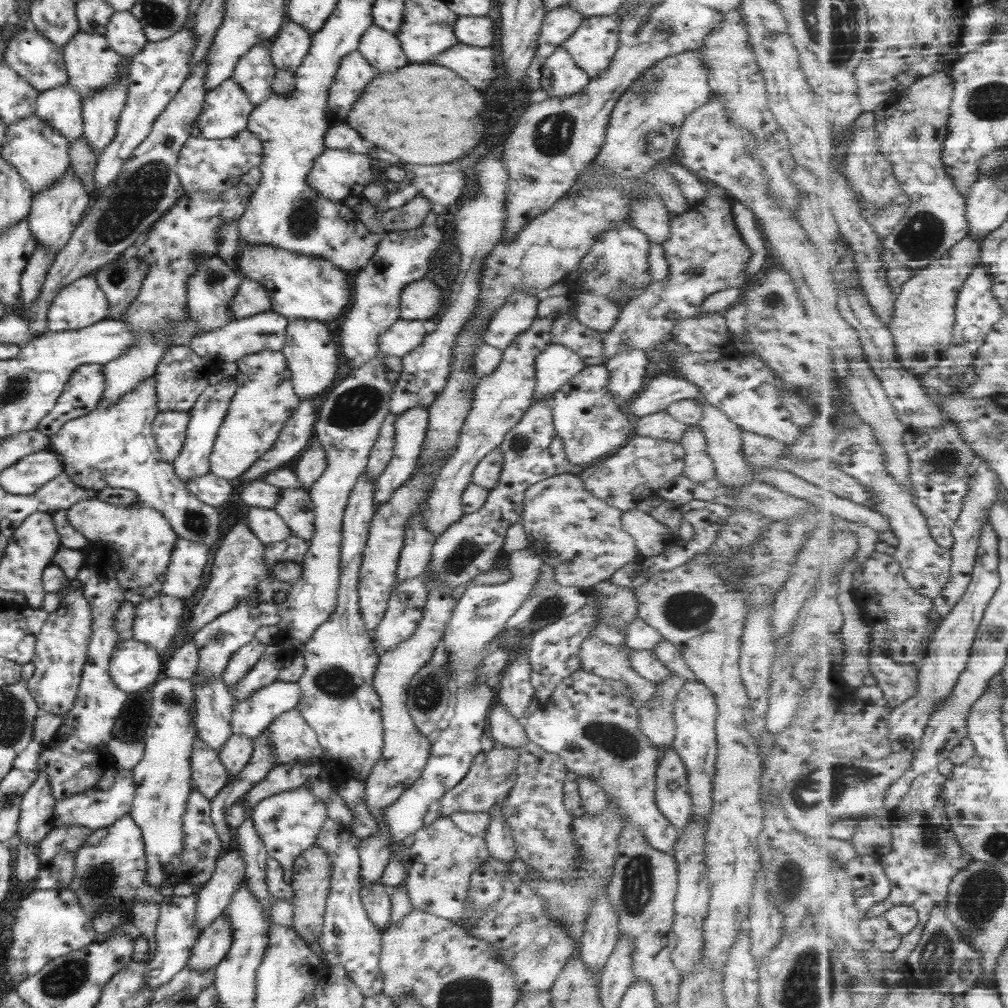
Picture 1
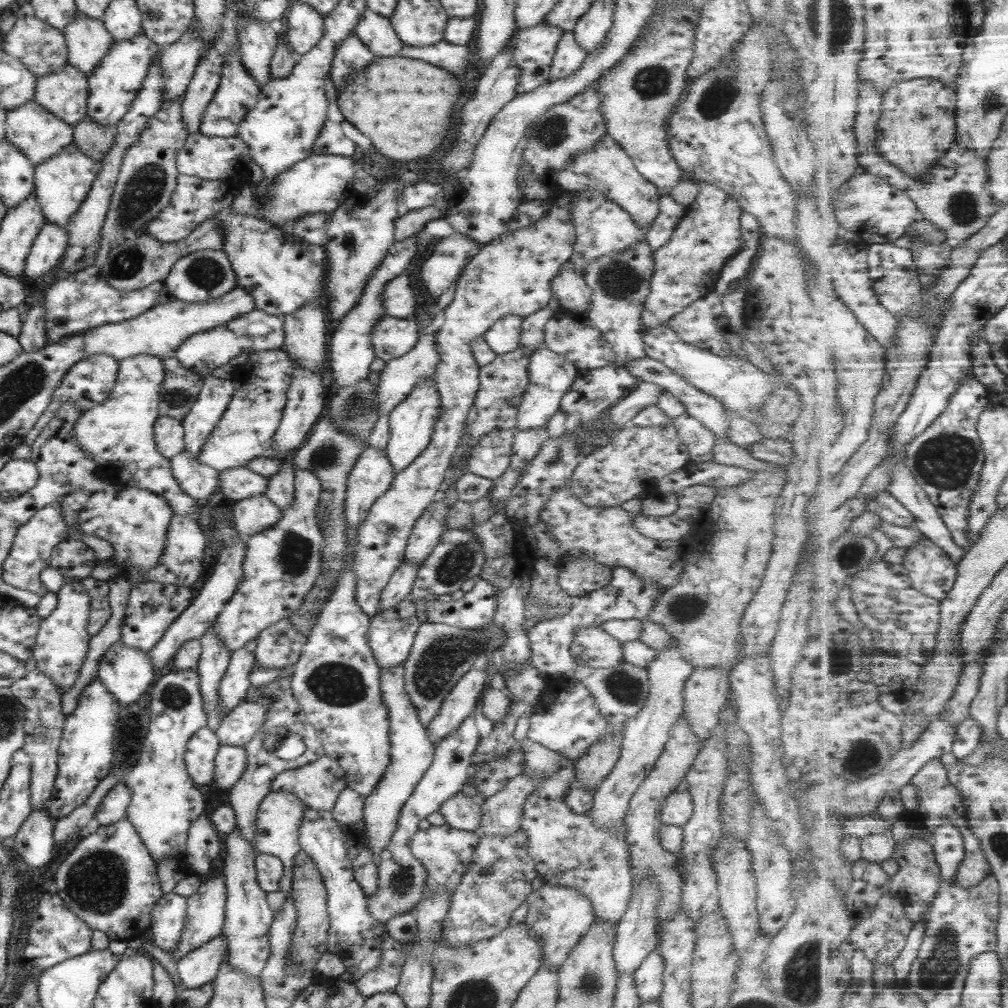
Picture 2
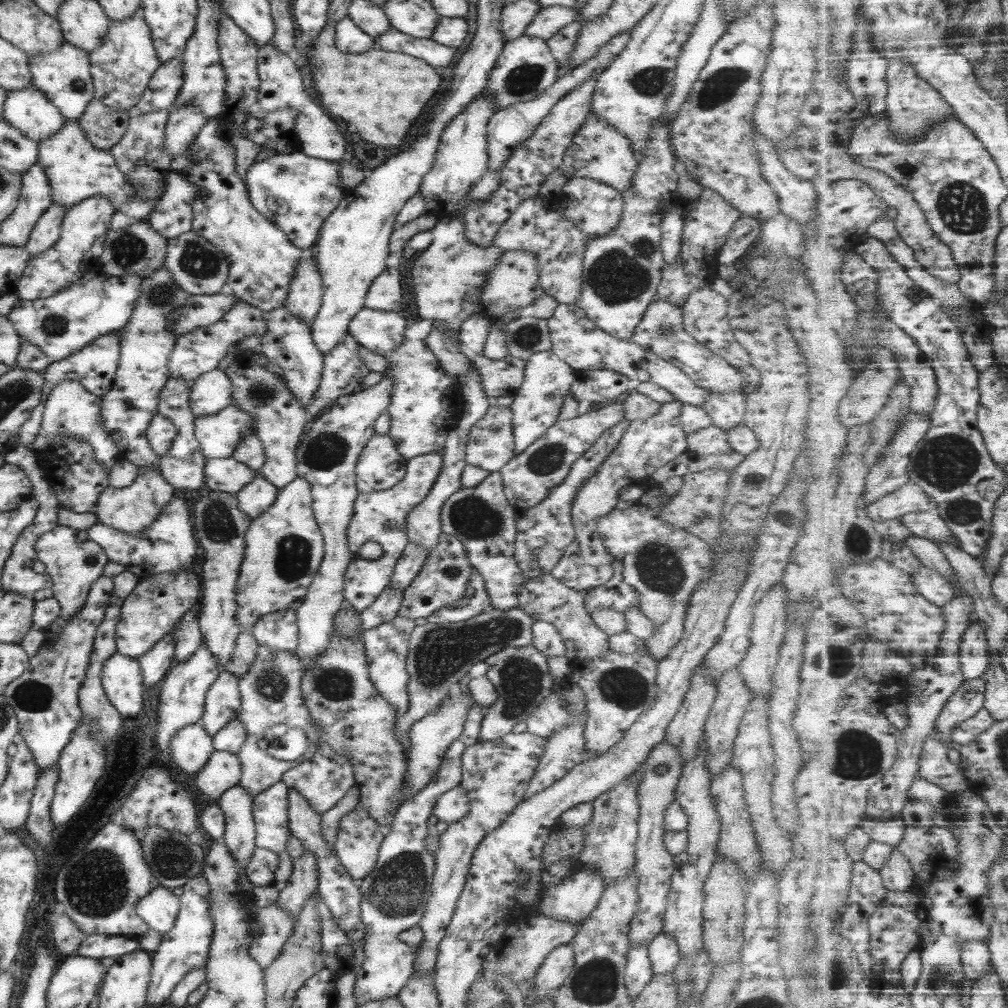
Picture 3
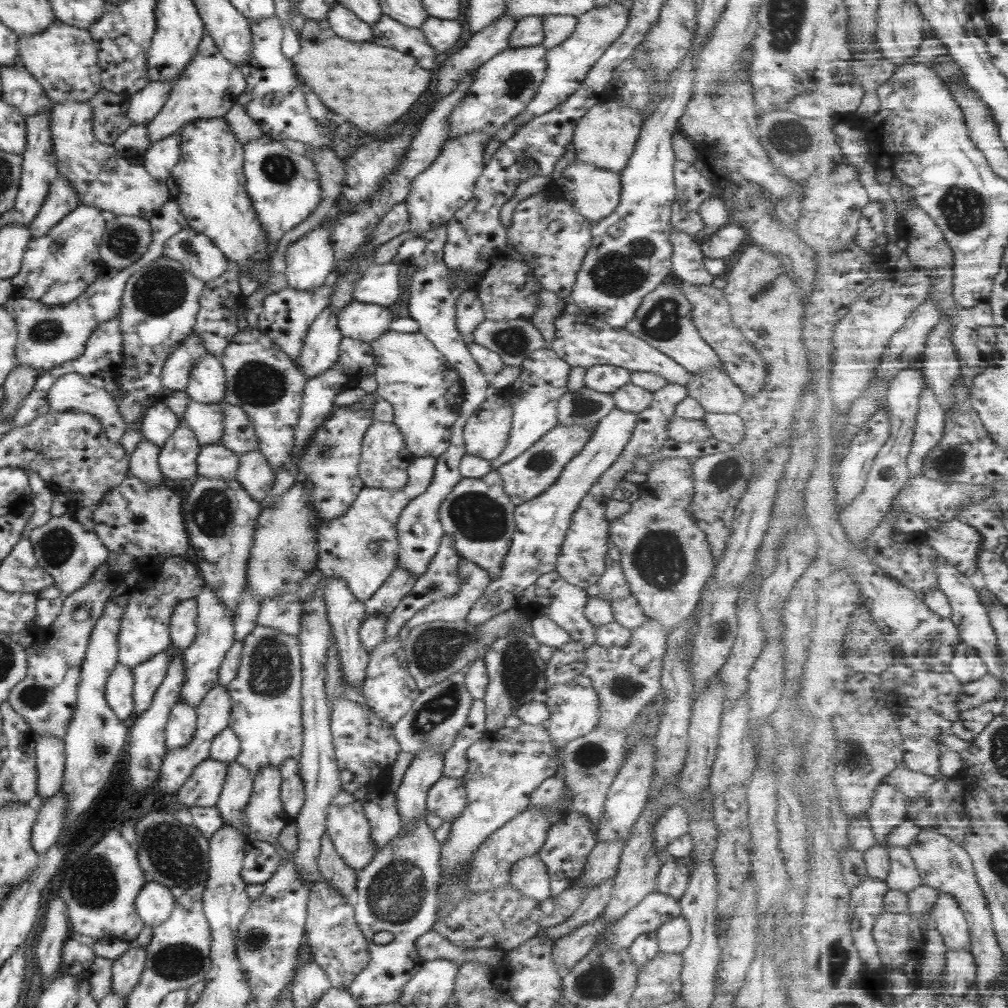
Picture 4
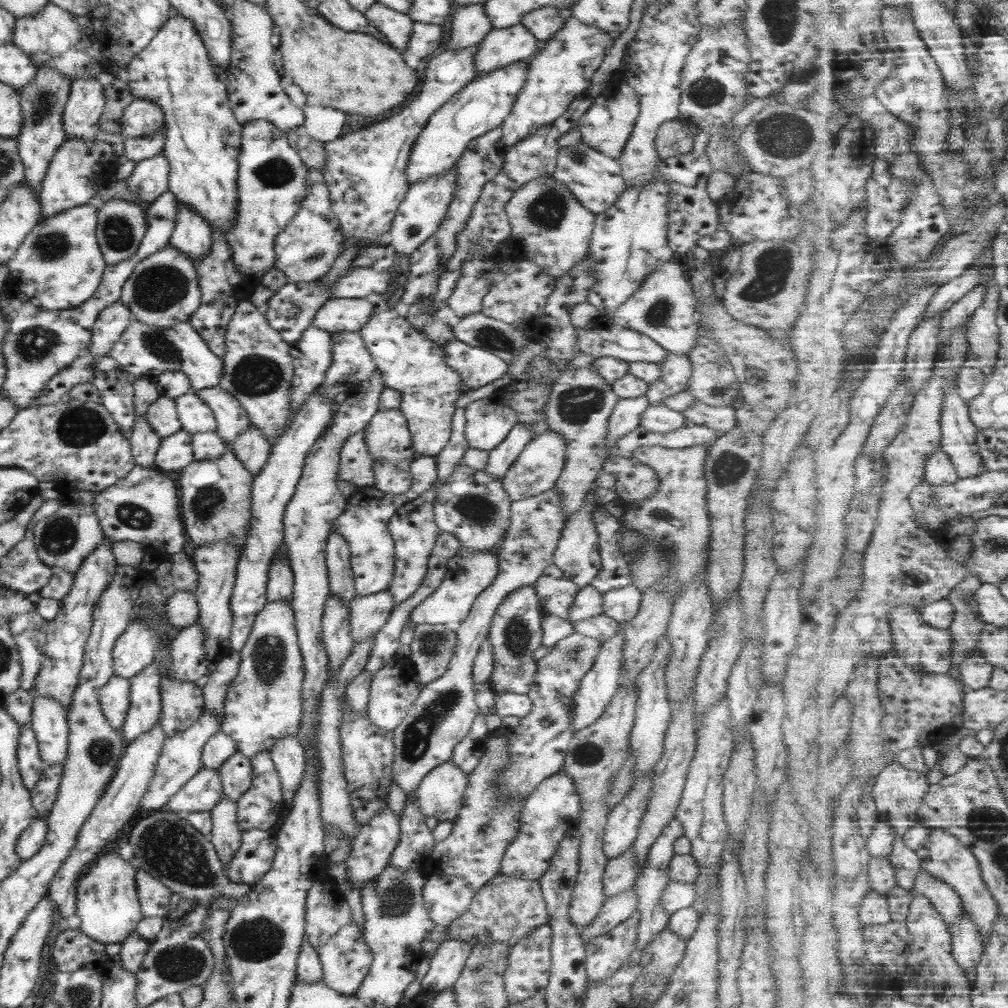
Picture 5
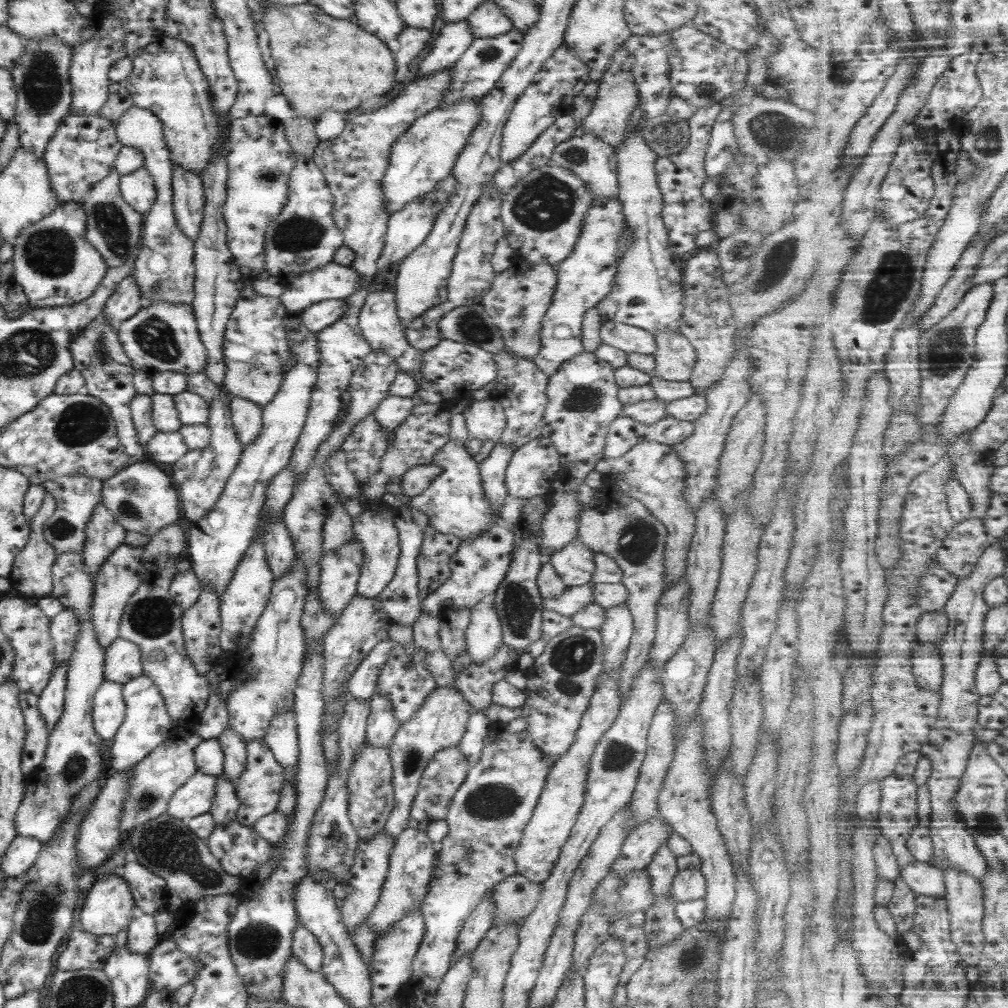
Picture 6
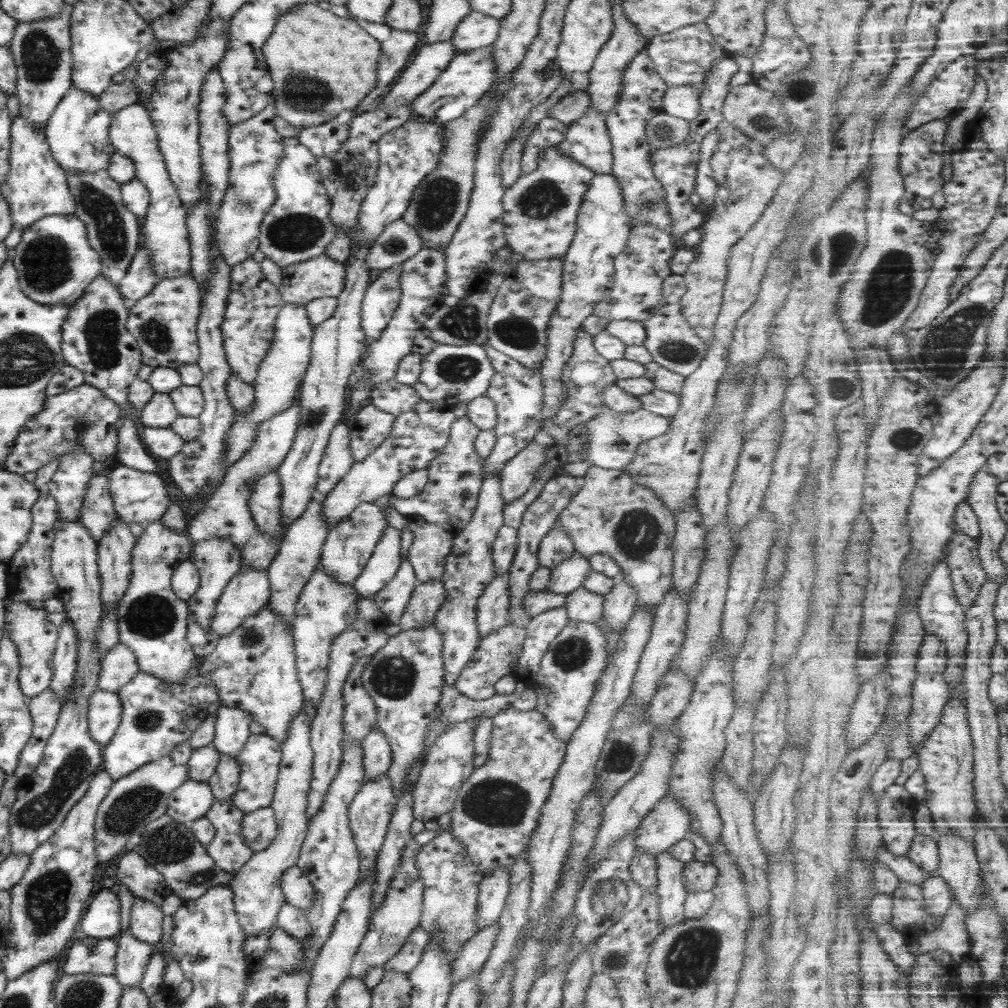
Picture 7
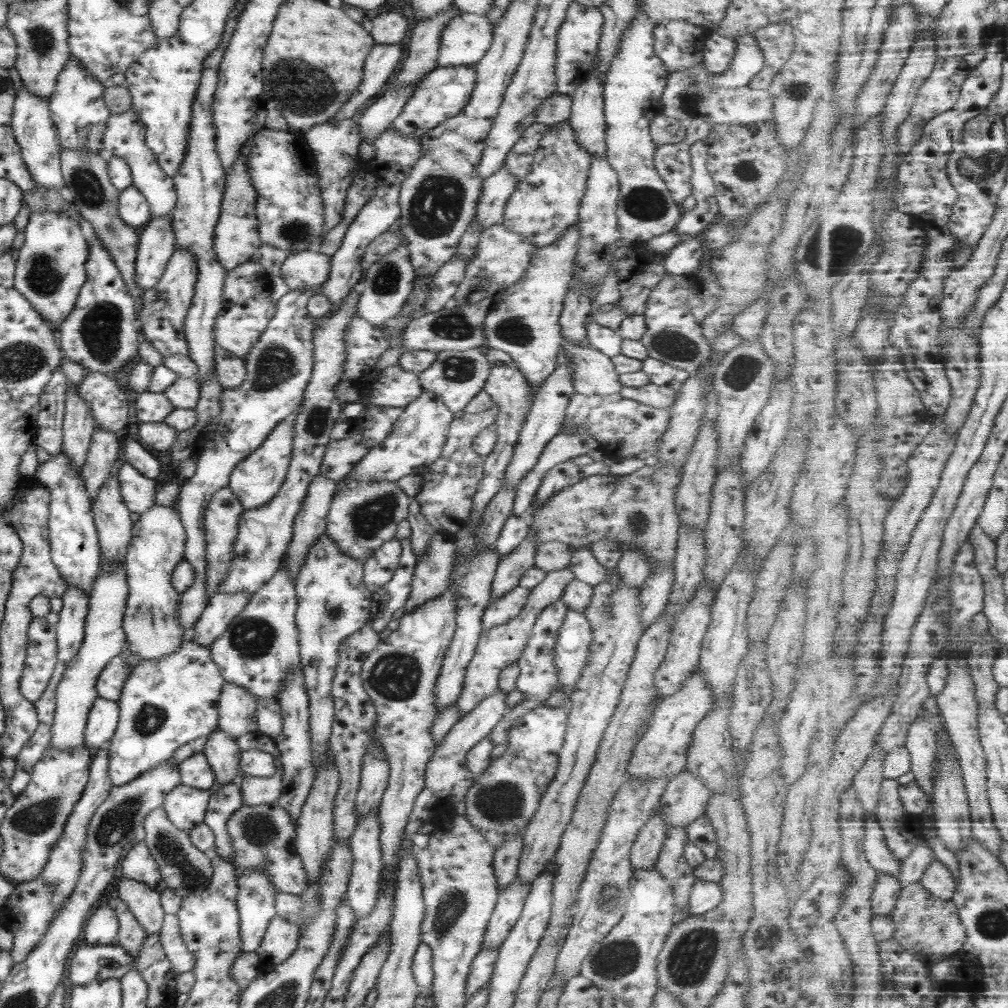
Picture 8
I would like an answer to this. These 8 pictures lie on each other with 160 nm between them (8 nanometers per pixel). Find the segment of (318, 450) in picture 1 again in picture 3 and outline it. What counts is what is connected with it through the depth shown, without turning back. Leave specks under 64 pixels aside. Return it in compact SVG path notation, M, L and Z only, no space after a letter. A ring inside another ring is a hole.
M294 478L277 491L273 504L263 514L250 519L244 534L245 548L236 578L235 598L237 608L234 621L238 626L252 625L259 617L279 610L295 610L304 599L306 590L323 558L322 534L312 515L309 483L304 478Z

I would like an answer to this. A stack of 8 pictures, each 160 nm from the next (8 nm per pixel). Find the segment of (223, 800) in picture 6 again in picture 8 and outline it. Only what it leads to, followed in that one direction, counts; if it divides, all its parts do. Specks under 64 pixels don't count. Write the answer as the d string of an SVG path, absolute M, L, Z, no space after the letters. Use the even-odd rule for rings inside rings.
M218 728L208 734L202 752L211 768L215 783L225 785L239 773L240 748L236 739Z

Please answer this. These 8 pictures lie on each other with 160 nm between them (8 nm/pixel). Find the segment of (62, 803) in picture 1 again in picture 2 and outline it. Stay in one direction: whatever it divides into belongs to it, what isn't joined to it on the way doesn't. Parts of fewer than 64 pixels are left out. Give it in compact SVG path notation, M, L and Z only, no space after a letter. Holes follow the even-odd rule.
M116 783L111 790L103 796L99 806L93 813L92 826L111 825L126 816L129 805L129 790L123 784Z

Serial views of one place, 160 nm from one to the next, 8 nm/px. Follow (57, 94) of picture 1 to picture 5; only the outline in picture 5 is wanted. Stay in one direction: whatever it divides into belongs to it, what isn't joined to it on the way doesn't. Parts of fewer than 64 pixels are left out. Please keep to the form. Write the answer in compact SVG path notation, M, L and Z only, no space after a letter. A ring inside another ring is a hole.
M48 2L32 16L15 18L14 24L12 43L39 68L46 66L50 70L56 70L70 81L71 78L80 76L82 72L97 77L106 69L102 62L100 44L95 37L88 15L77 16Z

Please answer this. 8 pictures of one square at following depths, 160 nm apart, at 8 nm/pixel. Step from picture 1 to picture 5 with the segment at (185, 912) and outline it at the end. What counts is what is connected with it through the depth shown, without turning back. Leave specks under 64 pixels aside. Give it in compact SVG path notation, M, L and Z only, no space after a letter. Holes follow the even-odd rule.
M135 868L134 881L140 914L146 916L164 916L169 910L172 892L144 870Z

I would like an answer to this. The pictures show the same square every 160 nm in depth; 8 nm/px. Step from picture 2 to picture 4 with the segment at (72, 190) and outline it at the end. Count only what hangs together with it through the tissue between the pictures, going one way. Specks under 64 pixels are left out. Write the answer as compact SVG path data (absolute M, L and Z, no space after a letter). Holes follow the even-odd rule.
M88 100L57 102L50 108L49 140L56 158L57 174L68 180L81 204L147 221L154 210L170 199L168 188L164 182L153 178L142 164L129 164L127 159L115 154L112 146L94 137L91 109Z

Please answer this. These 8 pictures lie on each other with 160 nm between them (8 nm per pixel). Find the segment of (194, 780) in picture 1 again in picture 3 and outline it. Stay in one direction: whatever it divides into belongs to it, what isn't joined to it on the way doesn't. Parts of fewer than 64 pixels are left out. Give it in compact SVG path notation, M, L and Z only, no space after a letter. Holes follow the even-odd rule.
M197 723L182 726L168 742L171 761L187 774L197 775L214 751L211 737Z

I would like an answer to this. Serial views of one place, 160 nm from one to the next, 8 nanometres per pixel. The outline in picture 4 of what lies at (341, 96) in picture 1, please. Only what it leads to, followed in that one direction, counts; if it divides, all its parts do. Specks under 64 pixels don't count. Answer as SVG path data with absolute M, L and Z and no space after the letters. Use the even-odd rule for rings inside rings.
M338 2L326 12L325 20L328 22L329 28L345 40L363 42L372 39L371 26L359 20L355 14Z

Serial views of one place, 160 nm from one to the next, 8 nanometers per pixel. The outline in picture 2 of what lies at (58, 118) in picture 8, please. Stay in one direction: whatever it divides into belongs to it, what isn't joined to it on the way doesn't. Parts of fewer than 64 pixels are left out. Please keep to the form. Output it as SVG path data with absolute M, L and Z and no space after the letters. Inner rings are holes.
M45 220L25 257L21 278L25 281L33 280L49 272L53 266L57 266L64 253L67 239L64 228L61 229Z

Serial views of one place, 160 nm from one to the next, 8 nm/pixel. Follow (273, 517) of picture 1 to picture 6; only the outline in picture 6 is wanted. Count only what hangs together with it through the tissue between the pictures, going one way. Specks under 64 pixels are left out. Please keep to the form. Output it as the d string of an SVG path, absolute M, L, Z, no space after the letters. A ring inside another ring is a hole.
M232 395L228 401L228 407L230 422L239 444L242 447L251 444L257 438L257 433L261 431L262 409L244 398Z

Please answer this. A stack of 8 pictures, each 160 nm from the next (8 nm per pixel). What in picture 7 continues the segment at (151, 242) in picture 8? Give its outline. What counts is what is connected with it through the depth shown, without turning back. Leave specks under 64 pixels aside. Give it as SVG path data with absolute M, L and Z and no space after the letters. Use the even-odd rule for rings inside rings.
M141 248L135 251L117 287L119 295L129 305L149 294L158 281L150 266L150 252L146 248Z

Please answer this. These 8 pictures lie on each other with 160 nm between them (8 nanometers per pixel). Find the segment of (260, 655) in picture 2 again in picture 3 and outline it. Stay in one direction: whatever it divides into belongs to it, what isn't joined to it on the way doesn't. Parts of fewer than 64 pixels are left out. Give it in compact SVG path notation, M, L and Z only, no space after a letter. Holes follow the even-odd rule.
M279 610L259 617L251 628L251 636L258 646L271 650L294 650L298 628L294 610Z

